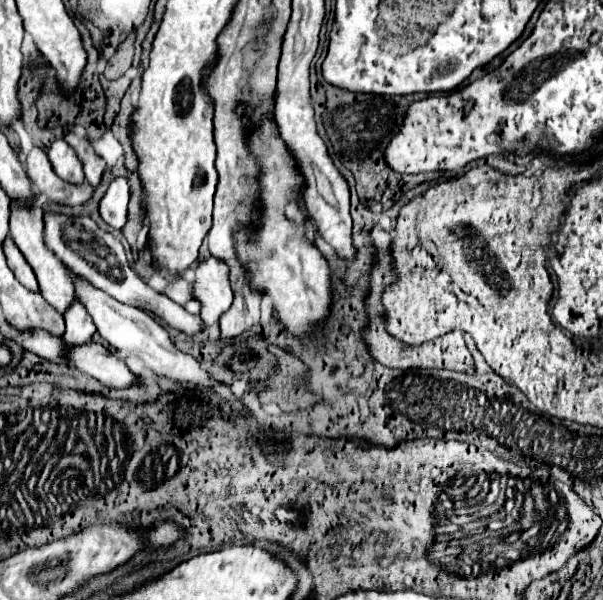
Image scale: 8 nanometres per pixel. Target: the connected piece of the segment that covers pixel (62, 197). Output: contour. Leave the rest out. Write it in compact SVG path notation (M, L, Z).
M40 148L30 150L30 154L26 158L26 174L28 174L30 182L38 188L38 192L48 196L48 200L52 204L84 206L94 192L94 188L90 184L78 188L78 186L70 186L68 182L62 182L54 174L54 170L46 158L46 152Z

